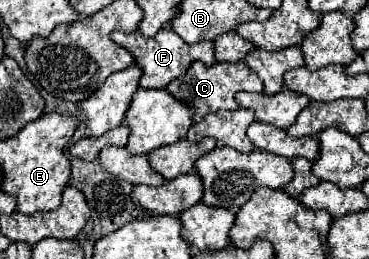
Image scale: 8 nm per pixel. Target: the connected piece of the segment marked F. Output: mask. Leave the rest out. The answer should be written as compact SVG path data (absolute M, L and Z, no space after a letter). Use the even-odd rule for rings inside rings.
M163 27L155 37L143 37L139 31L135 31L135 33L115 31L111 37L113 37L115 43L125 47L129 53L133 53L137 65L143 69L143 77L141 77L141 87L143 89L165 89L167 83L171 83L179 75L185 75L187 67L193 61L203 61L205 65L215 63L215 43L213 41L203 41L203 43L197 43L197 45L189 45L169 27Z

